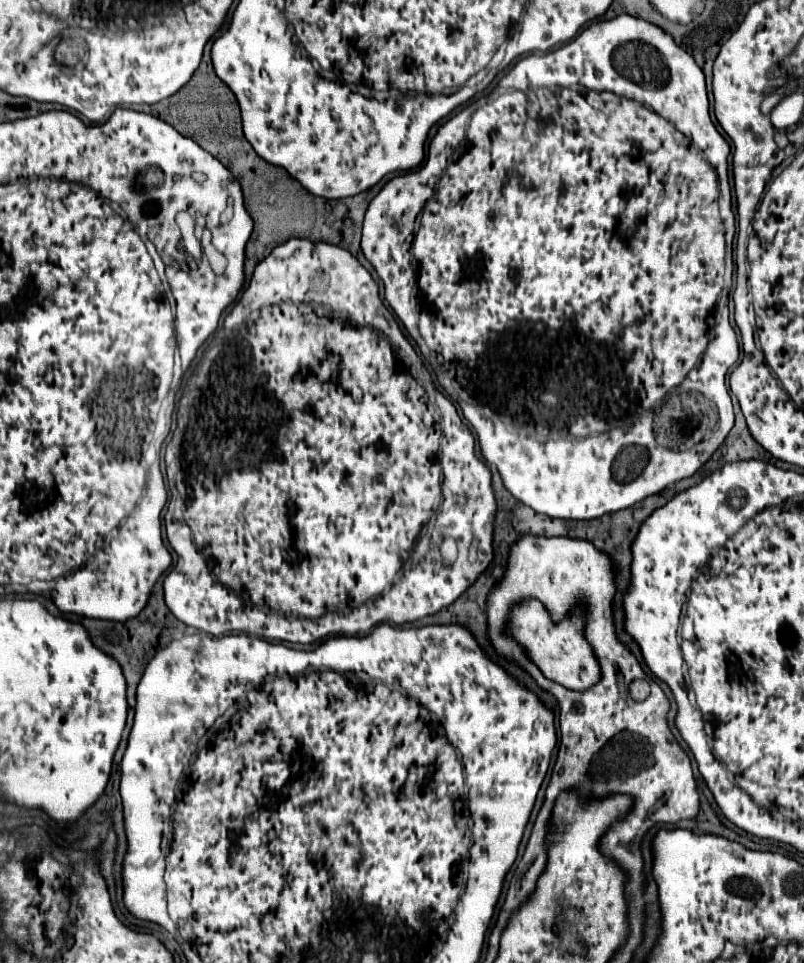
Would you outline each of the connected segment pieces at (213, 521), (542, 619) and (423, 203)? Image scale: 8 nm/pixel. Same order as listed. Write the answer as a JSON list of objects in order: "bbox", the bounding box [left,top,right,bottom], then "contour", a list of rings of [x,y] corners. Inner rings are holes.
[{"bbox":[163,239,497,645],"contour":[[[289,239],[287,243],[277,245],[277,247],[271,251],[269,257],[265,257],[261,263],[257,263],[257,267],[255,267],[255,271],[253,271],[253,277],[251,277],[251,281],[249,281],[249,285],[247,285],[247,289],[243,291],[241,299],[237,301],[237,305],[233,307],[233,311],[231,311],[229,315],[255,315],[257,311],[259,311],[259,317],[255,317],[255,321],[247,321],[245,329],[243,329],[243,327],[227,329],[227,325],[223,325],[223,327],[213,335],[213,339],[209,341],[209,349],[205,347],[205,353],[203,353],[201,361],[203,361],[203,363],[209,363],[209,361],[227,361],[227,353],[223,353],[225,347],[231,347],[231,345],[249,345],[249,347],[251,347],[251,349],[249,349],[249,351],[251,351],[251,357],[257,359],[255,363],[267,363],[267,365],[245,365],[245,363],[241,365],[241,363],[237,363],[237,357],[235,357],[235,359],[229,359],[229,361],[231,361],[229,365],[197,365],[197,367],[193,369],[191,377],[187,379],[187,385],[185,385],[183,395],[181,395],[181,399],[179,399],[179,411],[177,411],[179,433],[177,433],[177,429],[175,429],[173,439],[169,441],[169,445],[167,445],[167,449],[165,449],[165,465],[167,465],[165,469],[167,469],[169,491],[171,491],[171,499],[169,499],[167,513],[165,513],[165,529],[167,529],[167,541],[169,541],[169,545],[171,545],[173,551],[179,555],[179,557],[177,557],[177,563],[173,565],[173,569],[169,571],[169,575],[167,575],[165,581],[163,581],[165,603],[167,603],[167,607],[171,609],[171,613],[173,613],[181,623],[185,623],[185,625],[189,625],[189,627],[195,627],[195,629],[201,629],[201,631],[205,631],[205,633],[211,633],[211,635],[215,635],[215,637],[231,635],[231,633],[247,633],[247,635],[257,635],[257,637],[261,637],[261,639],[269,639],[269,641],[289,641],[289,643],[311,645],[311,643],[315,643],[317,639],[323,639],[323,637],[329,637],[329,635],[365,635],[365,633],[369,633],[373,627],[377,627],[379,623],[395,623],[395,625],[411,623],[411,621],[417,621],[417,619],[423,619],[423,617],[427,617],[427,615],[433,615],[433,613],[441,611],[443,607],[455,603],[455,601],[457,601],[457,599],[459,599],[459,597],[461,597],[461,595],[463,595],[463,593],[477,581],[477,577],[489,567],[489,563],[491,563],[491,559],[493,559],[493,529],[495,529],[497,501],[495,501],[495,493],[493,493],[493,487],[491,487],[491,469],[489,469],[489,467],[475,455],[475,437],[471,435],[469,427],[465,427],[465,423],[463,423],[463,419],[459,417],[455,405],[453,405],[449,399],[445,399],[441,393],[437,393],[437,395],[435,395],[435,403],[431,403],[431,399],[429,399],[429,395],[427,395],[427,389],[425,389],[425,385],[423,385],[425,367],[423,367],[421,359],[417,357],[415,349],[413,349],[413,353],[409,355],[407,349],[411,349],[411,343],[407,341],[407,337],[405,337],[403,331],[399,329],[399,323],[395,321],[393,313],[387,311],[387,307],[383,305],[383,301],[381,301],[381,297],[379,297],[379,285],[377,285],[377,281],[371,277],[371,273],[359,263],[359,259],[357,259],[351,251],[347,251],[347,249],[339,247],[339,245],[331,245],[331,243],[323,243],[323,241],[317,241],[317,243],[315,243],[315,241],[309,241],[309,239]],[[281,301],[293,301],[293,303],[275,305],[275,303],[281,303]],[[301,301],[315,301],[315,303],[321,303],[321,305],[311,305],[311,303],[307,303],[307,305],[295,305],[295,303],[301,303]],[[333,313],[335,313],[335,315],[341,315],[341,317],[351,317],[351,321],[357,321],[357,325],[363,325],[363,329],[373,329],[373,325],[375,325],[375,329],[379,329],[379,333],[383,333],[383,337],[387,337],[387,341],[391,341],[391,345],[395,345],[395,349],[403,349],[403,351],[407,351],[407,353],[403,353],[403,355],[393,355],[393,351],[391,351],[391,347],[389,347],[389,343],[387,343],[385,339],[379,341],[379,349],[377,349],[377,333],[355,333],[355,325],[353,325],[349,319],[335,317]],[[275,355],[277,355],[277,359],[281,359],[281,365],[275,363]],[[443,485],[467,485],[467,535],[459,539],[459,557],[457,557],[457,561],[455,561],[451,567],[443,567],[439,561],[433,561],[433,567],[429,567],[431,571],[427,573],[427,577],[423,575],[423,579],[417,581],[415,577],[409,575],[407,569],[411,569],[411,573],[415,573],[413,567],[415,567],[417,563],[421,563],[421,561],[426,561],[425,555],[429,555],[431,539],[433,539],[433,531],[435,531],[435,523],[437,523],[437,517],[439,517],[437,515],[441,511],[441,501],[443,501],[443,495],[441,495],[443,489],[441,489],[441,487],[443,487]],[[473,535],[479,537],[481,543],[479,543],[479,549],[477,549],[477,561],[475,561],[475,563],[469,563],[467,553],[469,553],[469,545],[471,545]]]},{"bbox":[509,601,599,691],"contour":[[[525,601],[523,605],[515,605],[513,611],[515,613],[511,613],[509,629],[515,635],[515,639],[527,649],[529,657],[537,663],[545,677],[575,691],[583,691],[599,681],[597,659],[589,643],[583,639],[581,611],[573,611],[571,617],[567,617],[567,621],[563,619],[561,623],[551,623],[547,609],[539,601]]]},{"bbox":[361,15,741,519],"contour":[[[619,15],[619,17],[615,17],[615,19],[611,19],[611,21],[599,21],[599,23],[593,23],[593,25],[589,25],[589,27],[587,27],[587,29],[585,29],[585,31],[583,31],[583,33],[581,33],[581,35],[579,35],[579,37],[577,37],[577,39],[573,39],[573,41],[569,41],[569,43],[567,43],[567,45],[563,45],[563,47],[559,47],[559,49],[555,49],[555,51],[551,51],[551,53],[535,53],[535,55],[527,55],[527,57],[523,57],[523,59],[521,59],[521,61],[519,61],[519,63],[515,63],[515,67],[513,67],[513,69],[511,69],[511,71],[509,71],[509,73],[507,73],[507,75],[505,75],[505,77],[503,77],[503,79],[501,79],[501,81],[499,81],[499,85],[501,85],[501,87],[507,87],[507,89],[535,89],[535,91],[527,91],[527,93],[523,93],[523,91],[511,91],[511,93],[507,93],[507,95],[499,95],[499,97],[497,97],[497,99],[495,99],[495,101],[491,101],[491,103],[487,103],[487,105],[483,105],[483,107],[479,107],[479,109],[477,109],[477,111],[475,111],[475,115],[473,115],[473,117],[471,117],[471,121],[469,121],[469,127],[467,127],[467,137],[465,137],[465,123],[463,123],[463,113],[459,113],[459,115],[455,115],[455,117],[451,117],[451,119],[449,119],[449,121],[445,121],[445,123],[443,123],[443,125],[441,125],[441,127],[439,127],[439,129],[437,129],[437,133],[435,133],[435,137],[433,137],[433,139],[431,139],[431,143],[429,143],[429,153],[427,153],[427,161],[425,161],[425,165],[423,165],[423,167],[421,167],[421,169],[417,169],[417,171],[411,171],[411,173],[405,173],[405,175],[399,175],[399,177],[393,177],[393,179],[391,179],[391,181],[387,181],[387,183],[385,183],[385,187],[383,187],[383,189],[381,189],[381,191],[379,191],[379,193],[377,193],[377,197],[375,197],[375,199],[373,199],[373,201],[371,201],[371,203],[369,203],[369,209],[367,209],[367,213],[365,213],[365,221],[363,221],[363,239],[361,239],[361,249],[363,249],[363,253],[365,253],[365,257],[367,257],[367,261],[369,261],[369,263],[371,263],[371,265],[373,265],[373,267],[375,267],[375,271],[377,271],[377,273],[379,273],[379,277],[381,277],[381,281],[383,281],[383,285],[385,285],[385,299],[387,299],[387,303],[389,303],[389,305],[391,305],[391,309],[393,309],[393,311],[395,311],[395,313],[397,313],[397,317],[399,317],[399,319],[401,319],[401,323],[403,323],[403,325],[405,325],[405,329],[407,329],[407,331],[409,331],[409,335],[411,335],[411,337],[413,337],[413,339],[415,339],[415,341],[417,341],[417,346],[418,346],[418,347],[419,347],[419,349],[420,349],[420,351],[421,351],[421,353],[422,353],[422,355],[423,355],[423,356],[424,356],[424,357],[425,357],[425,359],[427,359],[427,361],[429,361],[429,365],[431,365],[431,369],[433,369],[433,373],[435,373],[435,377],[437,377],[437,381],[439,381],[439,385],[441,385],[441,387],[445,387],[445,393],[447,393],[447,395],[449,395],[449,397],[451,397],[451,399],[453,399],[453,401],[455,401],[455,403],[459,403],[459,405],[461,405],[461,409],[463,409],[463,415],[465,415],[465,417],[467,417],[467,421],[469,421],[469,423],[471,423],[471,425],[473,425],[473,429],[475,429],[475,433],[477,433],[477,439],[479,439],[479,445],[481,445],[481,453],[483,453],[483,457],[485,457],[485,461],[487,461],[487,463],[491,463],[491,465],[495,465],[495,467],[497,467],[497,469],[499,469],[499,473],[501,473],[501,479],[503,479],[503,485],[505,485],[505,487],[507,487],[507,489],[509,489],[509,493],[511,493],[511,495],[513,495],[513,497],[515,497],[515,499],[519,499],[519,501],[523,501],[523,503],[525,503],[525,505],[527,505],[527,507],[531,507],[531,509],[535,509],[535,511],[537,511],[537,513],[543,513],[543,515],[547,515],[547,517],[557,517],[557,519],[597,519],[597,517],[601,517],[601,515],[605,515],[605,513],[615,513],[615,511],[621,511],[621,509],[627,509],[627,507],[631,507],[631,505],[633,505],[633,503],[637,503],[637,501],[643,501],[643,499],[645,499],[645,497],[649,497],[649,495],[657,495],[657,493],[661,493],[661,491],[663,491],[663,489],[665,489],[665,487],[667,487],[667,485],[671,485],[671,483],[675,483],[675,481],[681,481],[681,479],[685,479],[685,477],[691,477],[691,475],[693,475],[693,473],[695,473],[695,471],[697,471],[697,469],[699,469],[699,467],[701,467],[701,465],[703,465],[703,463],[705,463],[705,461],[707,461],[707,459],[709,459],[709,457],[711,457],[711,455],[713,455],[713,453],[715,453],[715,449],[717,449],[717,447],[719,447],[719,445],[721,445],[721,443],[723,443],[723,439],[725,439],[725,437],[727,437],[727,433],[729,433],[729,431],[731,431],[731,427],[733,427],[733,425],[734,425],[734,423],[735,423],[735,414],[734,414],[734,410],[733,410],[733,405],[731,405],[731,397],[729,397],[729,391],[727,391],[727,387],[725,387],[725,375],[727,375],[727,371],[729,371],[729,369],[731,369],[731,367],[733,367],[733,365],[735,365],[735,361],[737,361],[737,357],[739,357],[739,356],[740,356],[740,352],[741,352],[741,350],[740,350],[740,346],[739,346],[739,341],[738,341],[738,337],[737,337],[737,335],[735,335],[735,331],[733,331],[733,327],[731,327],[731,323],[730,323],[730,319],[729,319],[729,307],[728,307],[728,302],[729,302],[729,295],[730,295],[730,291],[731,291],[731,288],[732,288],[732,275],[733,275],[733,271],[734,271],[734,260],[733,260],[733,240],[734,240],[734,237],[735,237],[735,233],[736,233],[736,226],[735,226],[735,217],[734,217],[734,213],[733,213],[733,211],[731,211],[731,193],[729,193],[729,179],[727,179],[727,157],[729,157],[729,151],[731,151],[731,149],[729,149],[729,145],[727,145],[727,141],[725,141],[725,139],[723,139],[723,137],[721,137],[721,135],[719,135],[719,133],[717,133],[717,129],[715,129],[715,125],[713,125],[713,123],[711,123],[711,117],[709,117],[709,101],[707,101],[707,87],[705,87],[705,75],[703,75],[703,71],[701,71],[701,69],[699,69],[699,67],[697,67],[697,63],[695,63],[695,61],[693,61],[693,57],[691,57],[691,55],[689,55],[689,53],[687,53],[687,51],[683,51],[683,49],[681,49],[681,47],[677,47],[677,45],[675,45],[675,41],[673,41],[673,37],[671,37],[671,35],[669,35],[669,33],[665,33],[665,31],[663,31],[663,29],[657,29],[657,27],[655,27],[655,25],[651,25],[651,23],[647,23],[647,21],[643,21],[643,19],[637,19],[637,17],[631,17],[631,15]],[[571,85],[583,85],[583,87],[587,87],[587,89],[607,89],[607,91],[611,91],[611,93],[597,93],[597,91],[587,91],[587,89],[579,89],[579,91],[577,91],[577,89],[565,89],[565,87],[571,87]],[[557,87],[559,87],[559,89],[563,89],[563,91],[559,91],[559,93],[553,93],[553,91],[549,91],[549,89],[557,89]],[[535,163],[539,163],[539,167],[541,167],[541,169],[537,169],[537,171],[535,171],[535,169],[533,169],[533,167],[535,167]],[[593,181],[595,181],[595,183],[597,183],[597,181],[603,181],[603,183],[607,183],[607,181],[609,181],[609,185],[611,185],[611,189],[595,189],[595,187],[593,187],[593,189],[587,189],[587,187],[585,187],[585,185],[583,185],[583,183],[587,183],[587,185],[589,185],[589,183],[593,183]],[[445,189],[457,189],[457,191],[459,191],[459,193],[457,193],[457,197],[455,197],[455,199],[453,199],[453,201],[451,201],[451,199],[449,199],[449,201],[437,201],[437,203],[439,203],[439,205],[437,205],[437,207],[433,207],[433,205],[435,205],[435,203],[431,203],[431,205],[429,205],[429,203],[427,203],[427,201],[428,201],[428,200],[429,200],[429,199],[431,199],[431,198],[432,198],[432,197],[433,197],[433,195],[435,195],[435,193],[439,193],[439,191],[445,191]],[[419,213],[421,213],[421,229],[419,229],[419,233],[417,233],[417,235],[415,235],[415,239],[413,239],[413,245],[411,245],[411,237],[413,237],[413,223],[415,223],[415,219],[417,219],[417,217],[419,217]],[[723,267],[725,267],[725,273],[724,273],[724,279],[723,279],[723,281],[721,281],[721,283],[717,283],[717,285],[715,285],[715,277],[723,277]],[[677,385],[679,385],[679,389],[677,389],[677,391],[675,391],[675,393],[679,393],[679,397],[683,397],[683,393],[685,393],[685,395],[687,395],[687,399],[689,399],[689,401],[691,401],[691,403],[693,403],[693,409],[695,409],[695,413],[689,413],[689,411],[681,411],[681,413],[671,413],[671,415],[667,415],[667,417],[659,417],[659,427],[657,427],[657,415],[653,415],[653,419],[651,419],[651,417],[643,417],[643,419],[639,419],[639,421],[637,421],[637,423],[635,423],[635,419],[637,419],[637,417],[641,417],[641,415],[643,415],[643,413],[645,413],[645,411],[649,411],[649,409],[651,409],[651,407],[653,407],[653,403],[657,403],[657,401],[661,401],[661,399],[663,399],[663,397],[665,397],[665,395],[667,395],[667,391],[669,391],[669,389],[673,389],[673,387],[677,387]],[[707,409],[709,409],[709,413],[715,413],[715,411],[717,411],[717,413],[715,413],[715,429],[713,429],[713,431],[711,431],[711,427],[713,427],[713,423],[707,423],[707,425],[699,425],[699,417],[707,417],[707,419],[709,419],[709,415],[699,415],[699,411],[707,411]],[[529,411],[531,411],[531,413],[535,413],[535,415],[537,415],[537,413],[539,413],[539,419],[535,419],[535,423],[533,423],[533,425],[535,425],[535,433],[533,433],[533,425],[531,425],[531,423],[519,423],[519,417],[517,417],[517,423],[515,423],[515,415],[529,415]],[[551,411],[569,411],[569,417],[565,417],[565,419],[567,419],[567,421],[563,421],[563,417],[561,417],[561,421],[555,421],[555,419],[553,419],[553,417],[551,417],[551,415],[549,415],[549,413],[551,413]],[[575,413],[577,413],[577,415],[579,415],[579,413],[591,413],[591,425],[589,425],[589,427],[591,427],[591,431],[587,431],[587,433],[585,433],[585,435],[589,435],[589,437],[585,437],[585,439],[577,439],[577,437],[575,437],[575,435],[571,435],[571,431],[567,431],[567,433],[565,433],[565,431],[559,431],[559,429],[563,429],[563,427],[565,427],[565,429],[567,429],[567,427],[569,427],[569,425],[575,425],[575,423],[579,423],[579,421],[575,421]],[[625,423],[635,423],[635,425],[633,425],[633,427],[635,427],[635,433],[611,433],[611,429],[623,429],[623,425],[625,425]],[[699,437],[705,437],[705,439],[707,439],[707,441],[703,441],[703,443],[695,443],[695,441],[699,441]]]}]

